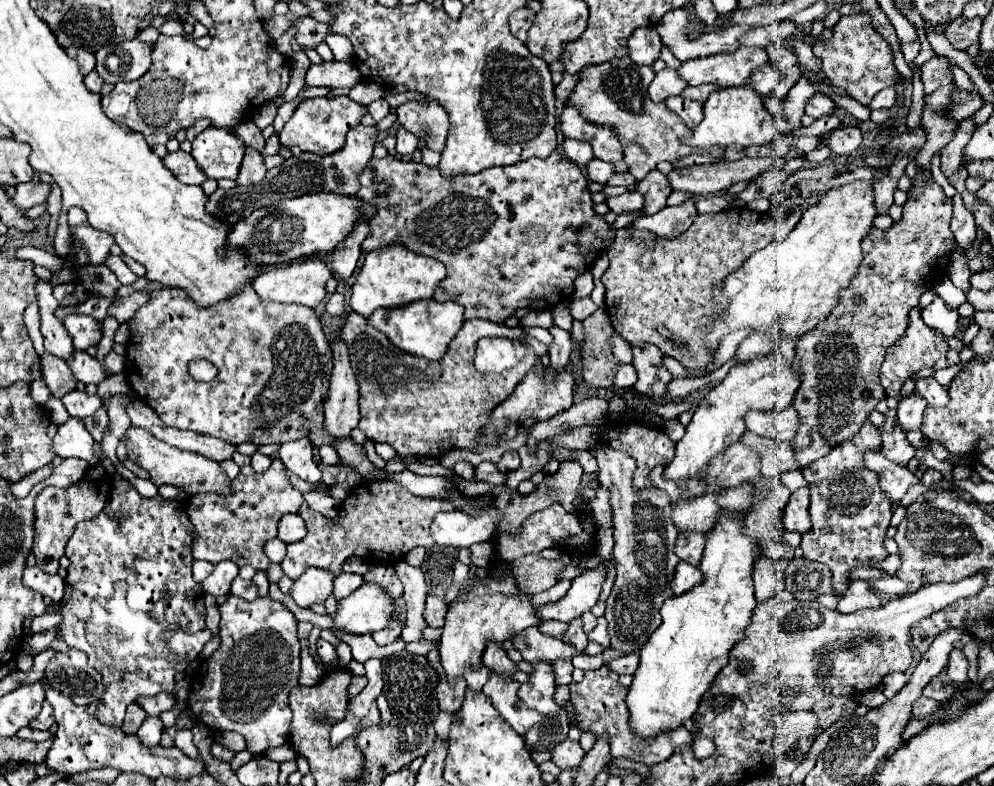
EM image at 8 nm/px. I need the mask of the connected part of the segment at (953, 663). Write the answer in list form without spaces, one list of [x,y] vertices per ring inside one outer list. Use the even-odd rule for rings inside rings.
[[[954,648],[950,652],[946,672],[948,672],[948,676],[954,682],[966,682],[968,680],[968,662],[966,662],[966,658],[964,658],[964,654],[962,654],[960,648]]]

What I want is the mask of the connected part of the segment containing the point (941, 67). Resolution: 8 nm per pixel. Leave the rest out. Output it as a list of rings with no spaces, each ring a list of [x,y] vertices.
[[[934,56],[930,58],[924,66],[922,66],[922,84],[924,84],[924,92],[926,96],[936,92],[942,86],[952,84],[952,64],[946,58]]]

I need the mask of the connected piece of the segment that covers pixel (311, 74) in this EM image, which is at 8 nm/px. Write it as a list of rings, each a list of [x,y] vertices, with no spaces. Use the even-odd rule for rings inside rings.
[[[324,62],[310,66],[306,74],[306,88],[330,86],[330,88],[352,88],[360,82],[360,74],[354,64],[348,62]]]

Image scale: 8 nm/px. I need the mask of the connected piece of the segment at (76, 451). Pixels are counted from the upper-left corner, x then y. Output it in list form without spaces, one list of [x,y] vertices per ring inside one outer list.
[[[68,418],[52,438],[52,448],[60,458],[80,458],[90,466],[98,464],[98,456],[94,454],[94,440],[90,432],[84,428],[80,418]]]

